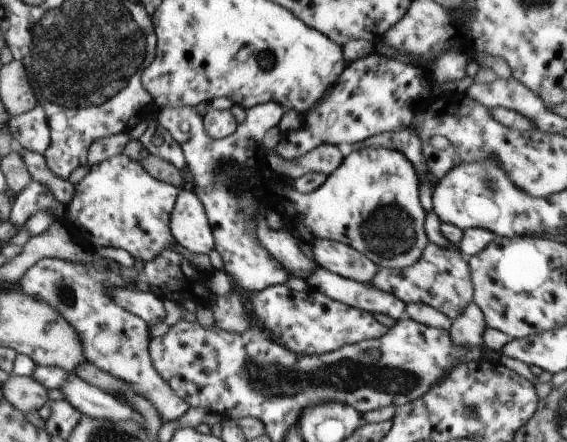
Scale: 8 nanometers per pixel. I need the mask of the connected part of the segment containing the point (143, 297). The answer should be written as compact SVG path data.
M121 287L121 289L111 291L109 295L117 305L129 310L129 313L144 318L149 326L157 325L157 323L161 323L165 319L163 300L154 293Z

